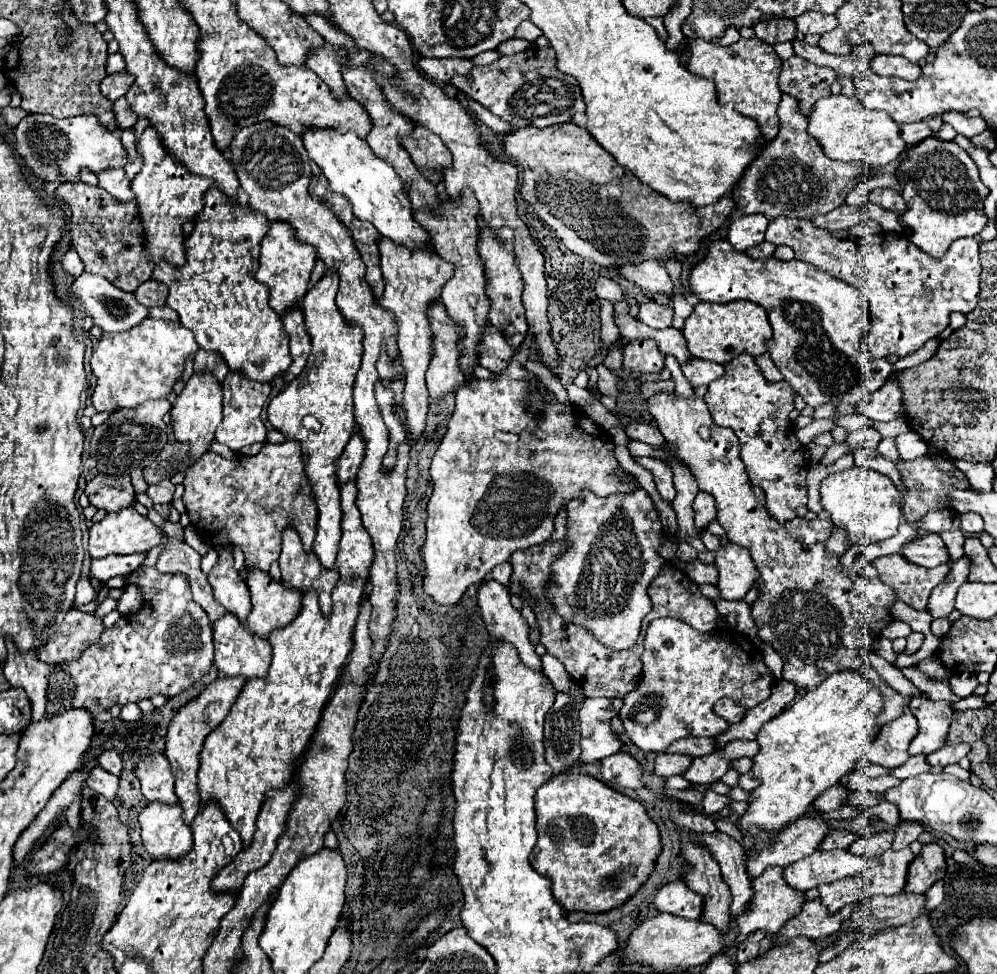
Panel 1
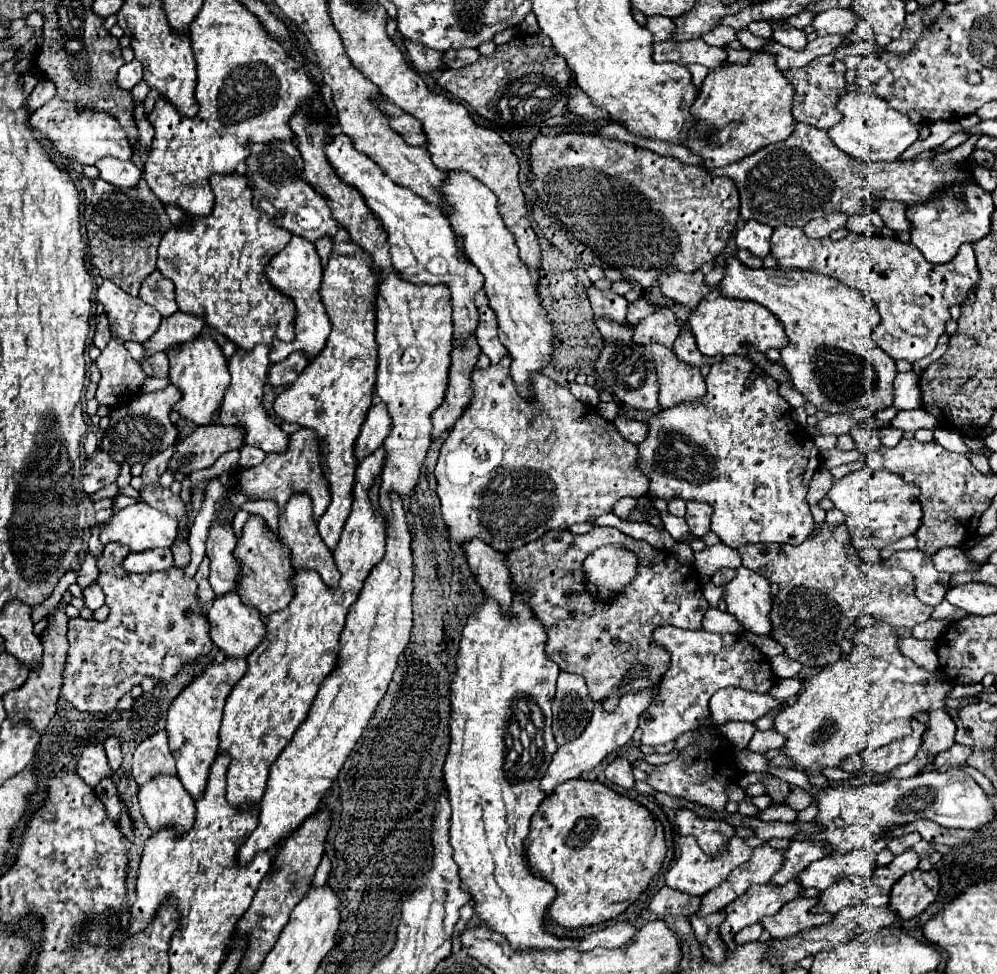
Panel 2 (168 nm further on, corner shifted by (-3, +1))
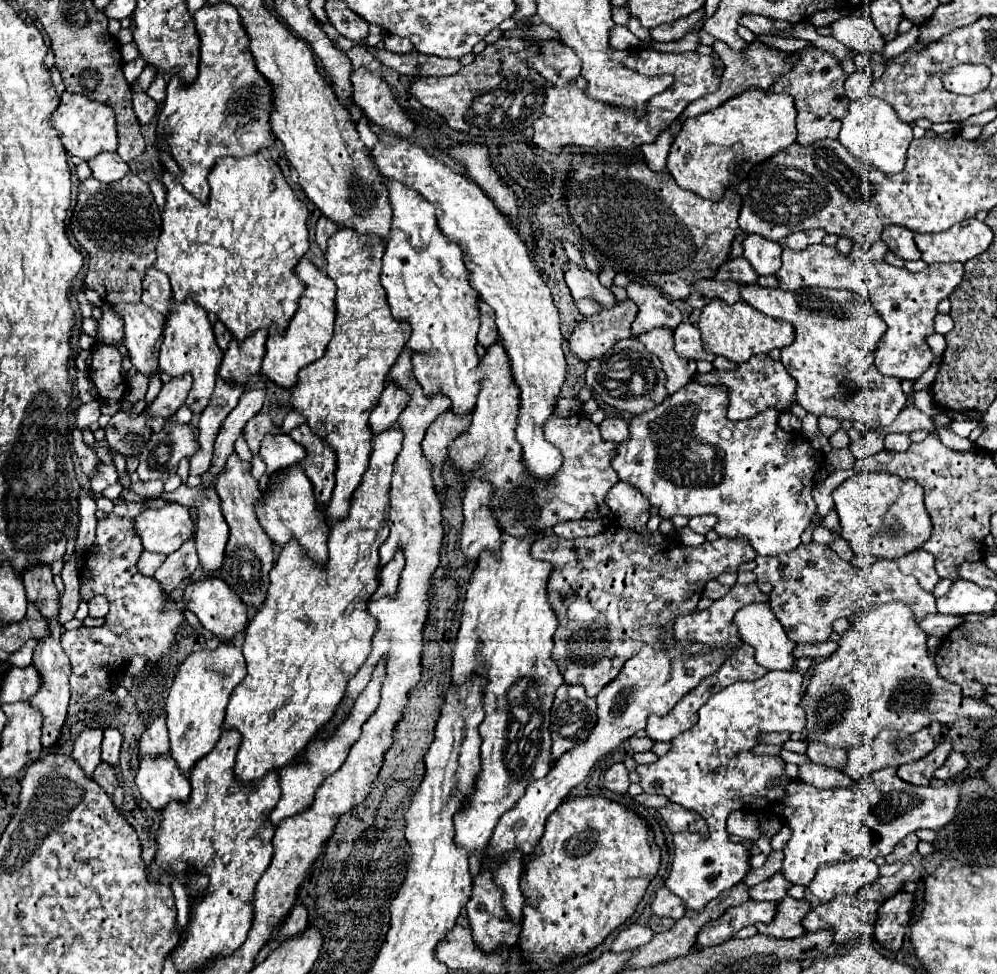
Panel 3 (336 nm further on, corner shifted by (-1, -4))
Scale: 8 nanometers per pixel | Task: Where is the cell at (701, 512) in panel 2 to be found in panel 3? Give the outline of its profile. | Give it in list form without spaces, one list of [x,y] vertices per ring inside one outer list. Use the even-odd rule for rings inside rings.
[[[695,516],[689,520],[689,528],[697,534],[707,534],[715,526],[715,516]]]

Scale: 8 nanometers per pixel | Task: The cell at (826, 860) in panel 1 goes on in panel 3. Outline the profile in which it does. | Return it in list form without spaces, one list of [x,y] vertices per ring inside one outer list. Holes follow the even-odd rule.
[[[855,858],[851,862],[821,866],[807,888],[817,898],[829,902],[837,894],[843,894],[843,892],[855,894],[859,892],[859,888],[865,888],[877,878],[879,878],[879,868],[873,860]]]

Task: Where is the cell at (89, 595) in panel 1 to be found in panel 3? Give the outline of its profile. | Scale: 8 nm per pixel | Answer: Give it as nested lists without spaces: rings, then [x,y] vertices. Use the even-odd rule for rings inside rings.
[[[93,596],[93,598],[89,598],[87,604],[89,604],[89,616],[105,618],[105,614],[109,610],[109,604],[107,604],[105,596]]]

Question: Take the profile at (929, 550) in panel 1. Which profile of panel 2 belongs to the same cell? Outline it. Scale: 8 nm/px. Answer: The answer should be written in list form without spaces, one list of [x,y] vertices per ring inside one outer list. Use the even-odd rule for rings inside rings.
[[[955,547],[941,549],[937,555],[933,555],[933,563],[935,563],[937,571],[945,571],[945,573],[961,573],[961,571],[979,571],[981,569],[979,563],[969,561],[969,557],[963,549],[955,549]]]

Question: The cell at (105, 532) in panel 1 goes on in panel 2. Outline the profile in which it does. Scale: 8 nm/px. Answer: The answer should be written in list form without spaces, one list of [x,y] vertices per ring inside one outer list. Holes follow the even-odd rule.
[[[137,503],[121,509],[105,525],[101,533],[103,545],[117,541],[131,547],[131,551],[147,551],[155,547],[171,547],[177,537],[177,519],[149,507],[147,503]]]

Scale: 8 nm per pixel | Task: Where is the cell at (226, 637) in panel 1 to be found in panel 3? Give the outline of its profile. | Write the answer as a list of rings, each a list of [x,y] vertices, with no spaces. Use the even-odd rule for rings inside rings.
[[[207,576],[201,582],[189,584],[185,588],[185,592],[183,592],[183,600],[187,602],[187,608],[197,614],[197,618],[201,620],[201,624],[209,632],[213,632],[213,636],[221,638],[223,642],[231,642],[235,638],[235,634],[239,634],[241,630],[245,630],[245,626],[249,624],[247,606],[243,604],[243,600],[239,596],[235,596],[235,592],[231,592],[231,588],[221,578]]]

